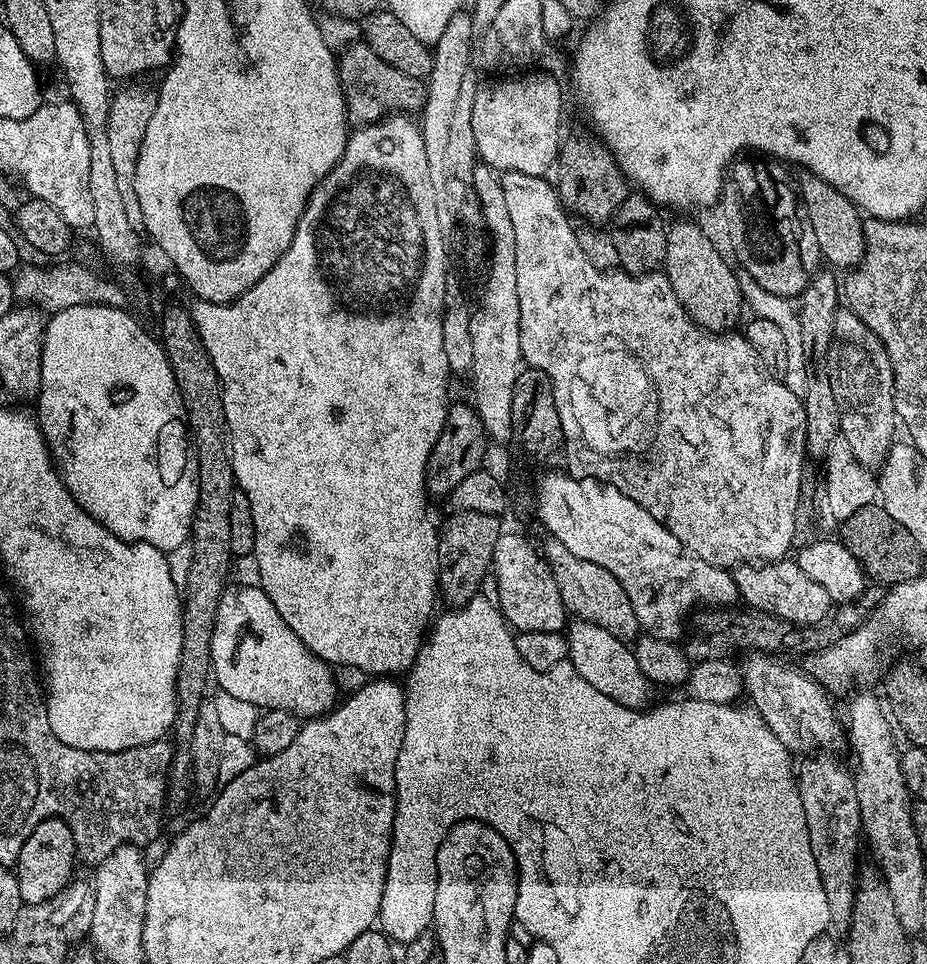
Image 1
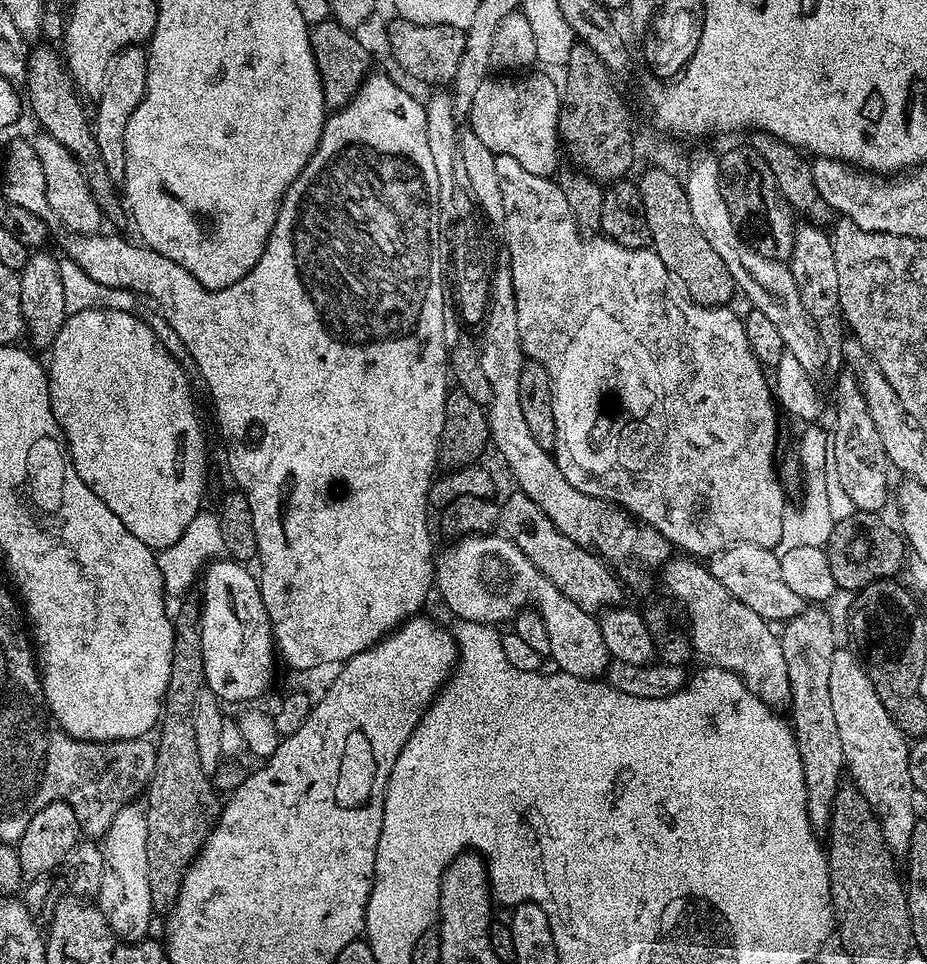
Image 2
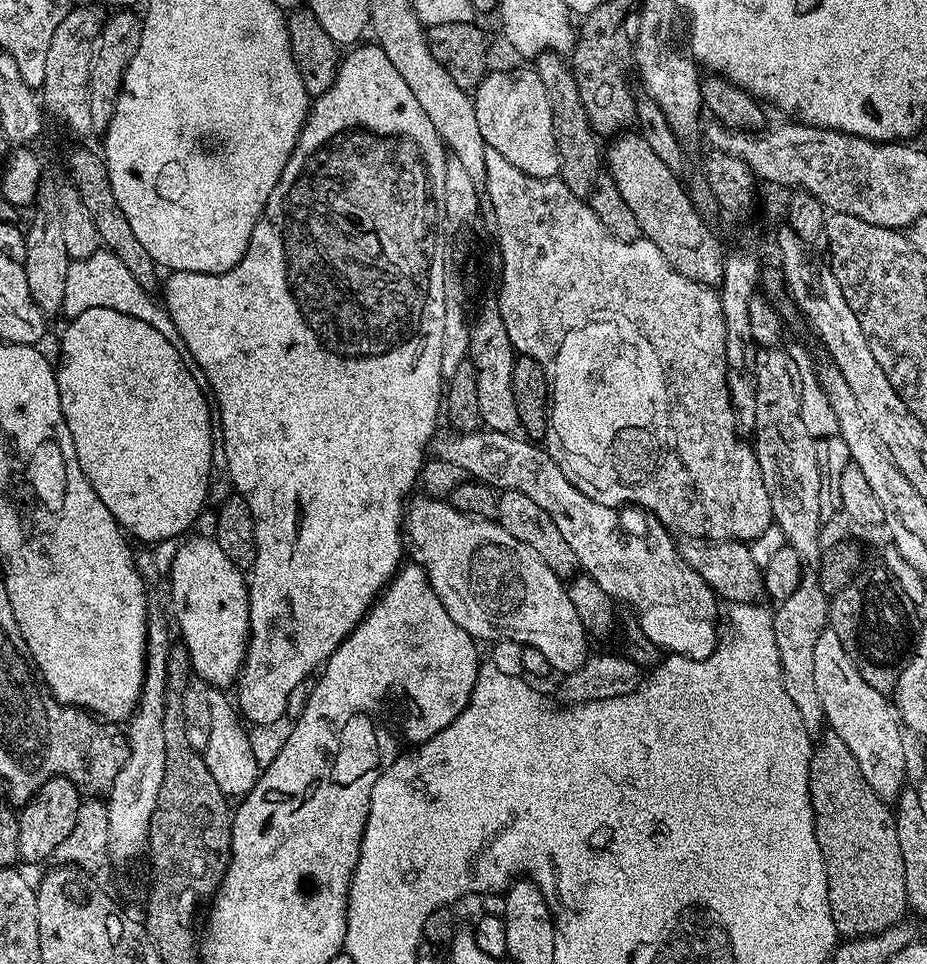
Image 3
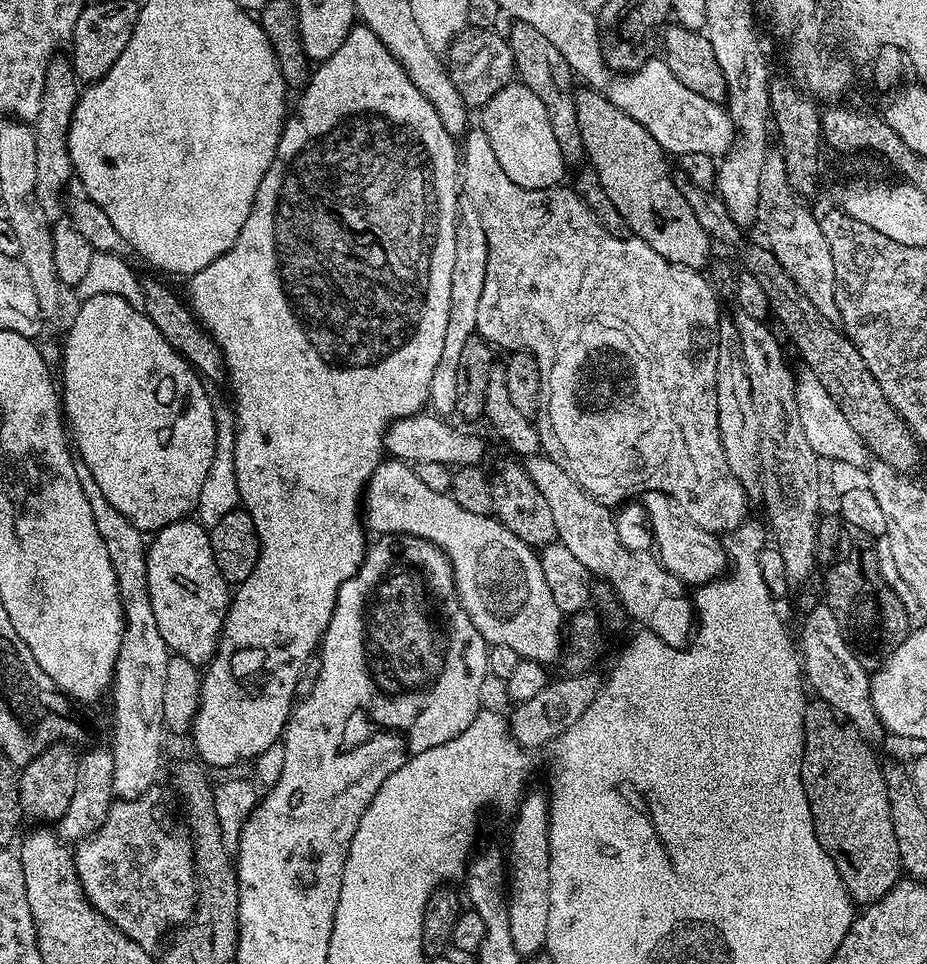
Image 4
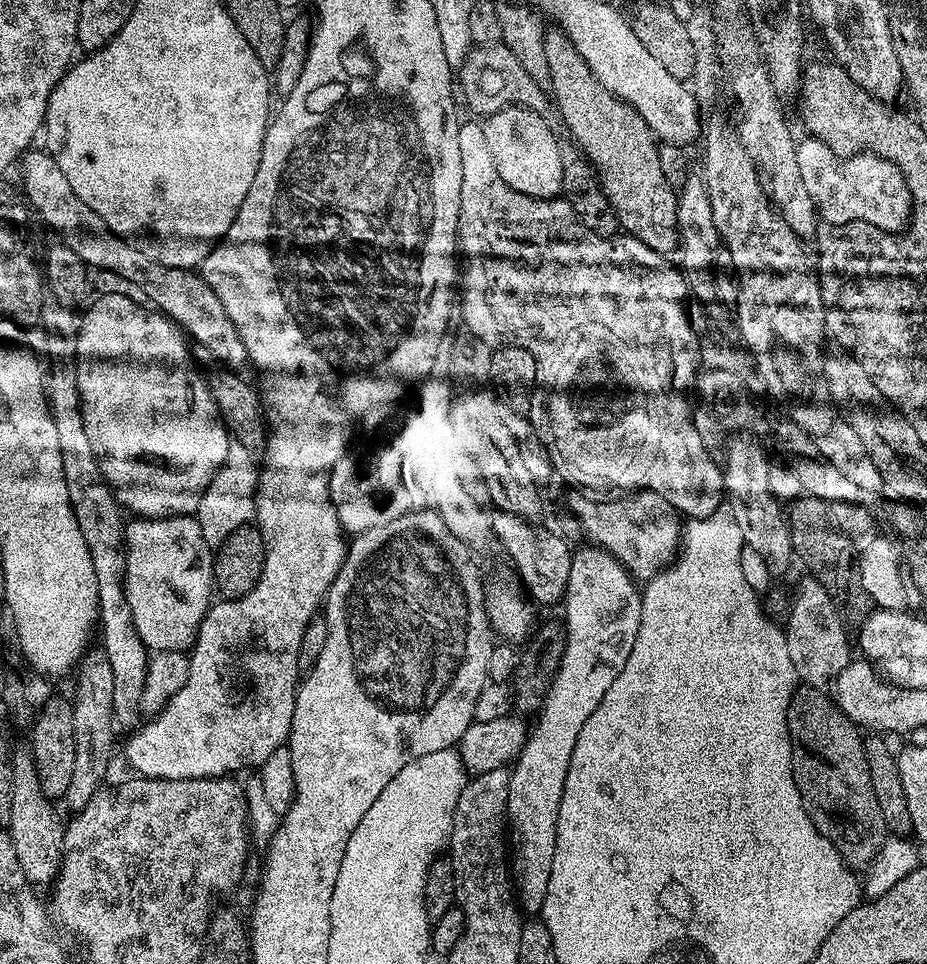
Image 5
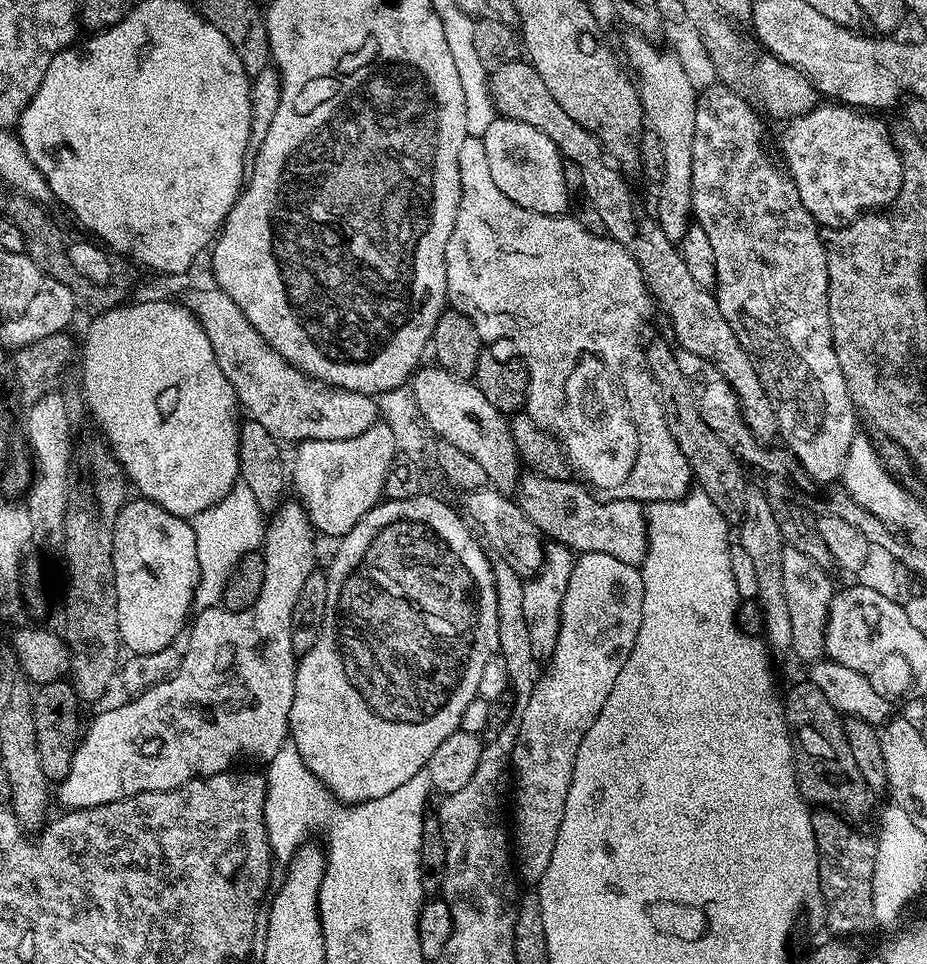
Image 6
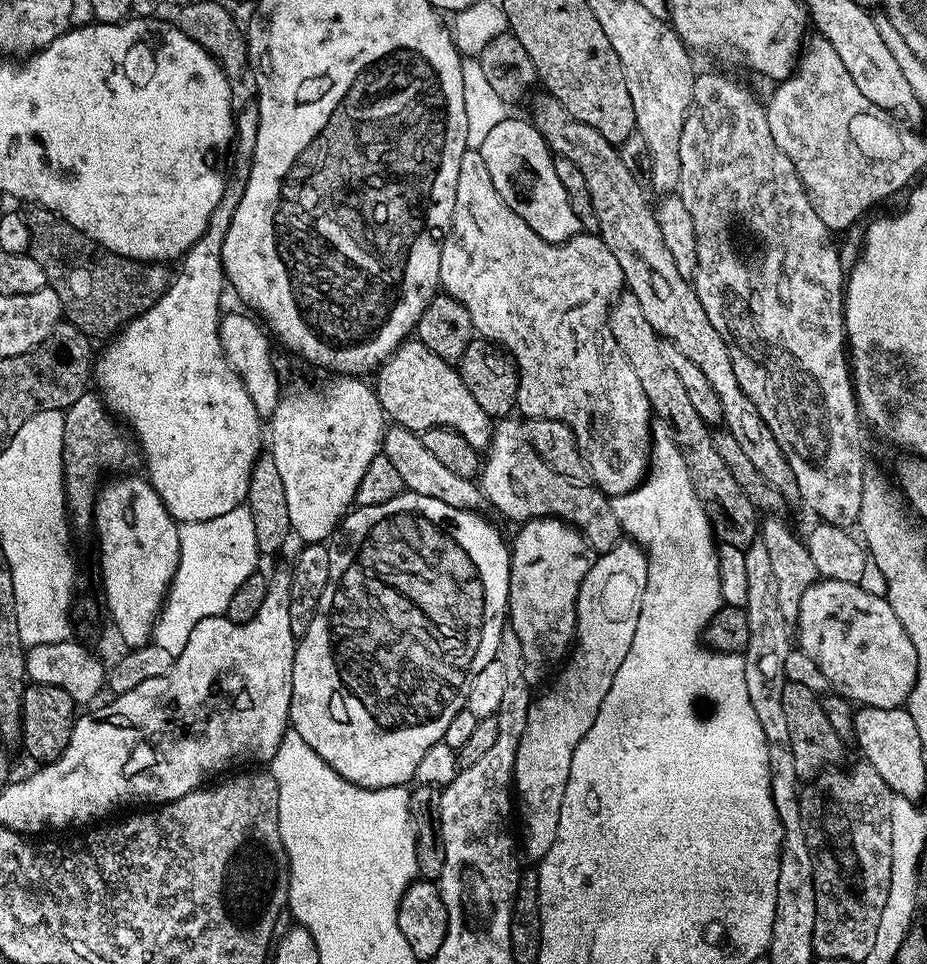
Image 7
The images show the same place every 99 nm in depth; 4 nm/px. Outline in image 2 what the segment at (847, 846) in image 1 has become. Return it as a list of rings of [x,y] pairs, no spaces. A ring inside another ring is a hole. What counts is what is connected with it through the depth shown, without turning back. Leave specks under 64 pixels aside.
[[[805,607],[794,618],[783,623],[778,637],[791,688],[790,723],[798,742],[798,754],[802,758],[802,774],[806,778],[806,810],[813,828],[824,830],[832,817],[836,792],[842,787],[840,772],[842,776],[846,765],[830,697],[831,659],[836,653],[838,641],[829,614],[820,608],[823,607]]]

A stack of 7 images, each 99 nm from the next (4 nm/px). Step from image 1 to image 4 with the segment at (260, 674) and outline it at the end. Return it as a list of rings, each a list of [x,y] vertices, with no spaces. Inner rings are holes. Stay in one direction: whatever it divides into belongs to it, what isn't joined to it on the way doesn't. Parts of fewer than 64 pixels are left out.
[[[192,518],[179,520],[155,533],[146,551],[148,553],[148,593],[150,602],[154,606],[154,618],[158,622],[158,631],[162,633],[162,642],[166,642],[169,653],[186,658],[197,666],[207,665],[212,655],[216,653],[216,641],[220,629],[224,627],[224,614],[230,603],[230,585],[222,578],[214,562],[209,529]]]

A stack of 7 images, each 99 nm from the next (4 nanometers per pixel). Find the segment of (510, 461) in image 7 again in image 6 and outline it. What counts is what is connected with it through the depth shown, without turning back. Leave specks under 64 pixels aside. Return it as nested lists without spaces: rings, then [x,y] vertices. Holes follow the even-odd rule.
[[[525,471],[514,489],[514,499],[522,514],[526,514],[549,541],[565,544],[576,554],[610,554],[610,558],[618,558],[618,562],[643,565],[648,555],[645,505],[638,500],[597,498],[583,483],[575,484],[574,480],[542,478],[537,472]]]

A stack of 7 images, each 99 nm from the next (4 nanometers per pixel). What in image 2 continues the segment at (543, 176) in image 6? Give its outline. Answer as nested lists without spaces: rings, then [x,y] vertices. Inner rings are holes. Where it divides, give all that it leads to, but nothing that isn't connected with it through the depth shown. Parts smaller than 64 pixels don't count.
[[[537,70],[527,74],[500,74],[482,82],[482,87],[474,93],[472,109],[467,119],[472,120],[470,131],[490,146],[497,156],[509,156],[530,170],[549,178],[557,175],[562,161],[562,141],[560,138],[560,105],[562,92],[548,76]],[[529,75],[529,76],[526,76]]]

